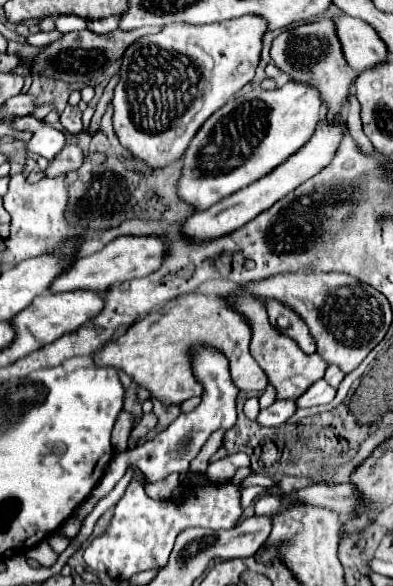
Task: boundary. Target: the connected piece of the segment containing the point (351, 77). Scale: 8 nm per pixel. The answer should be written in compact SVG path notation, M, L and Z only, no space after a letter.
M322 18L314 24L284 30L280 36L274 38L270 56L272 62L282 72L288 72L292 80L298 80L300 84L314 84L314 88L318 88L322 102L326 104L326 116L342 116L348 104L350 88L356 80L356 72L346 64L346 58L342 56L342 46L332 20Z

